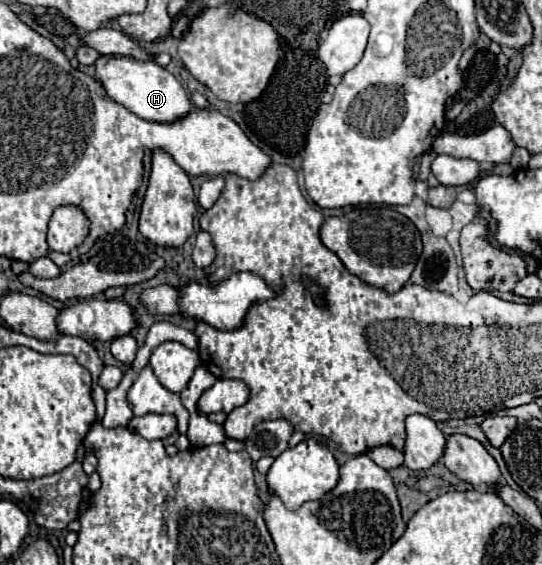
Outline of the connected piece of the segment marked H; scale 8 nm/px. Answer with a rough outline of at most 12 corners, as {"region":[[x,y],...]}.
{"region":[[100,56],[108,98],[152,122],[192,110],[180,82],[156,62]]}

